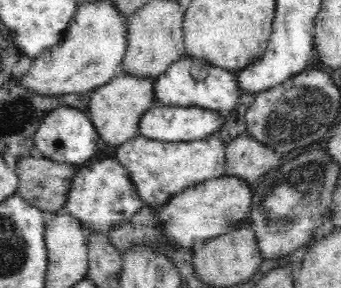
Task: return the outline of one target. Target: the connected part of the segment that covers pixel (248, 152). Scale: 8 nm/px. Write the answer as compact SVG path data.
M243 133L226 143L225 173L253 185L277 166L281 157L275 149L259 144L251 135Z

